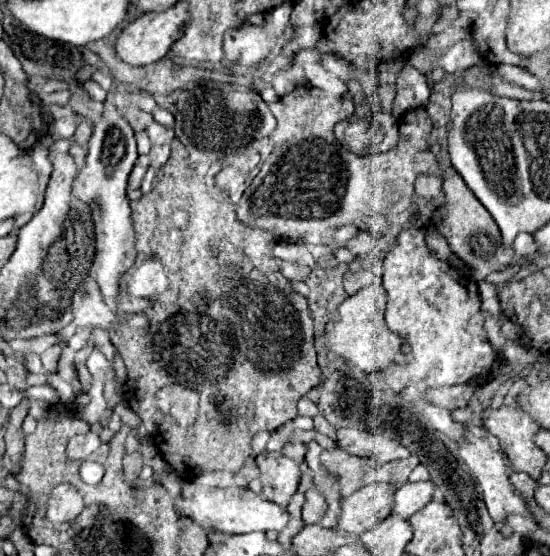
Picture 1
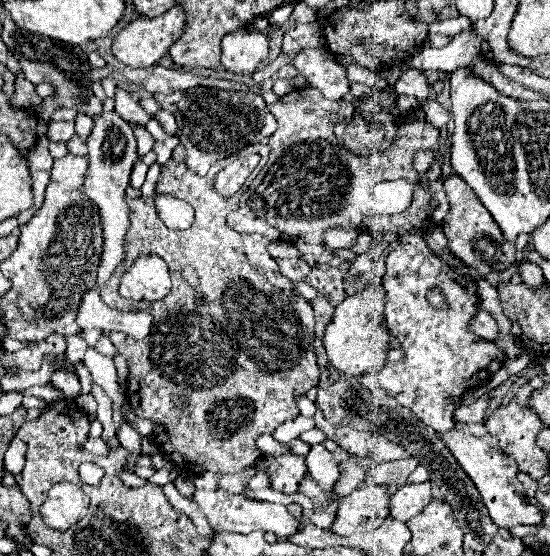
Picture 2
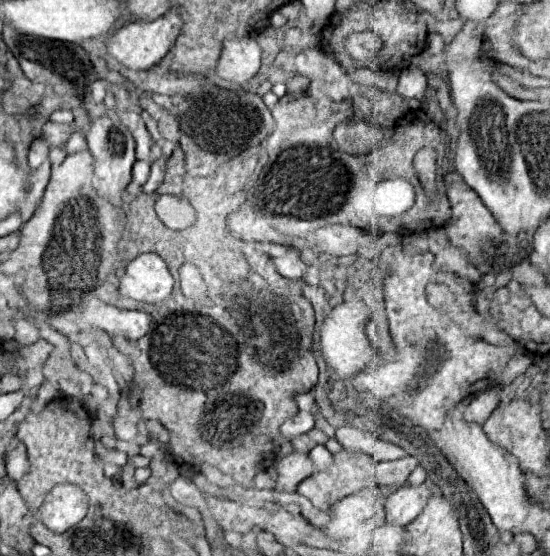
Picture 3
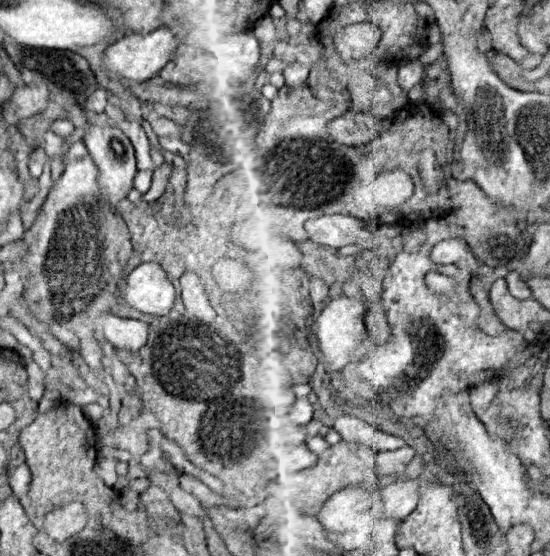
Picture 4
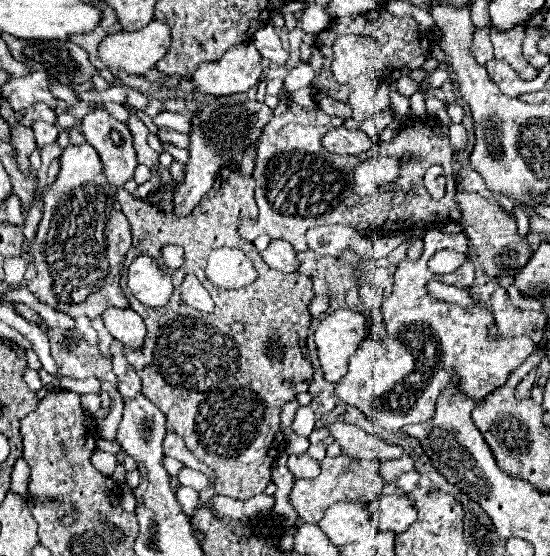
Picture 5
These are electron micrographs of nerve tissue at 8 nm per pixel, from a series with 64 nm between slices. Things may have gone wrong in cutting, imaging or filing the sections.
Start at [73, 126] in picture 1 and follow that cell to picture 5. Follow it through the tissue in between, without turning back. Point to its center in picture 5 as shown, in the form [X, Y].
[45, 134]

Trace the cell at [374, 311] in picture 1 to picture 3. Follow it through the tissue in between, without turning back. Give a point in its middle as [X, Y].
[347, 349]

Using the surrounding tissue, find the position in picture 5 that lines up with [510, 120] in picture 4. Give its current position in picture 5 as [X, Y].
[511, 129]

